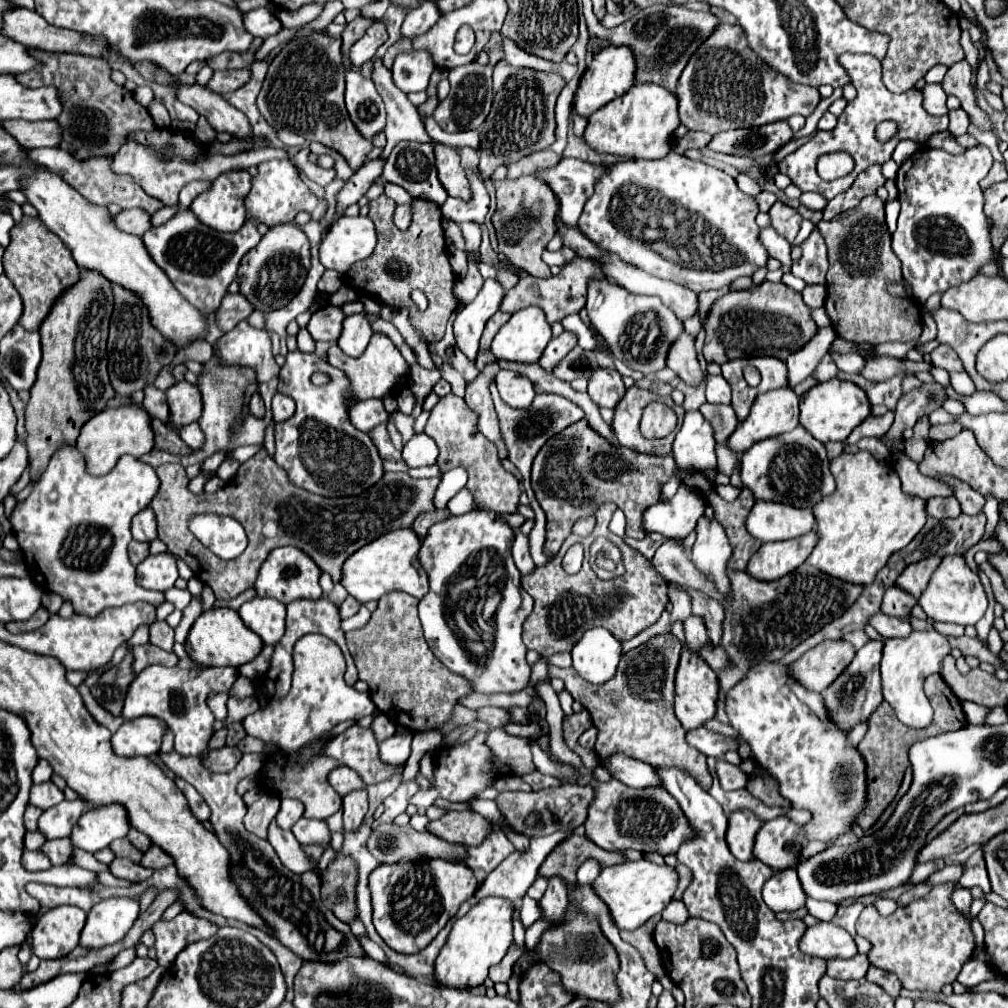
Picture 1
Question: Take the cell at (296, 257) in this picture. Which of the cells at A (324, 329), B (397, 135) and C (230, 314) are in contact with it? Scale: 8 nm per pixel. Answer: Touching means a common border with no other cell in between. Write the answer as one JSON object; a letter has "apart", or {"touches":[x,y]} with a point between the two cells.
{"A":"apart","B":"apart","C":{"touches":[247,300]}}

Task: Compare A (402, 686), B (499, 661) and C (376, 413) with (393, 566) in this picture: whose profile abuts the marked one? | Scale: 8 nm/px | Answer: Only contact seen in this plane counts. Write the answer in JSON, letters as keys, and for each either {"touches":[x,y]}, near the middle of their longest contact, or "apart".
{"A":{"touches":[401,591]},"B":{"touches":[424,570]},"C":"apart"}

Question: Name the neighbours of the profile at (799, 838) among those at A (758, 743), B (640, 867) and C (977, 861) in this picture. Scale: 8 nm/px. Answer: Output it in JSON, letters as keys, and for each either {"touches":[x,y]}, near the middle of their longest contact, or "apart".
{"A":{"touches":[807,832]},"B":"apart","C":"apart"}

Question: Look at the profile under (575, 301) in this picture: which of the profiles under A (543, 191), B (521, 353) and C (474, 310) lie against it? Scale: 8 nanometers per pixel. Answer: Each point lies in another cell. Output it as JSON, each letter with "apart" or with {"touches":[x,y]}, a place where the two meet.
{"A":{"touches":[539,277]},"B":{"touches":[537,307]},"C":{"touches":[502,300]}}

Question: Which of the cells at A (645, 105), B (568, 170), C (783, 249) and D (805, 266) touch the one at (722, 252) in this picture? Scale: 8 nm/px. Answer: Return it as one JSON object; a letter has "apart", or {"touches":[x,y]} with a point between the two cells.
{"A":{"touches":[653,159]},"B":{"touches":[591,196]},"C":{"touches":[762,243]},"D":"apart"}

